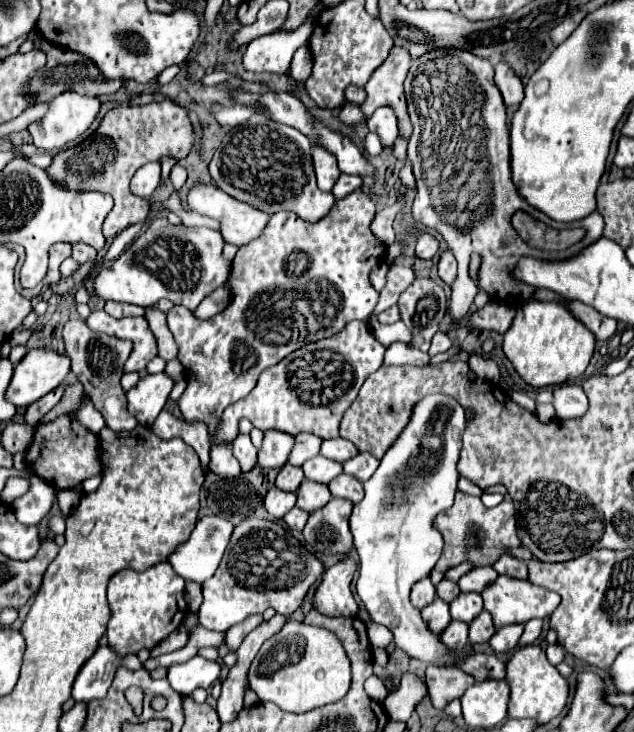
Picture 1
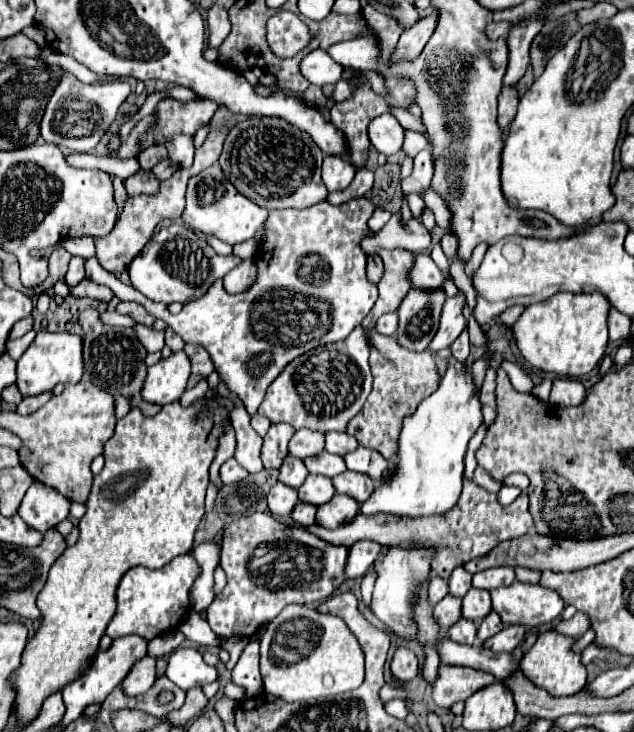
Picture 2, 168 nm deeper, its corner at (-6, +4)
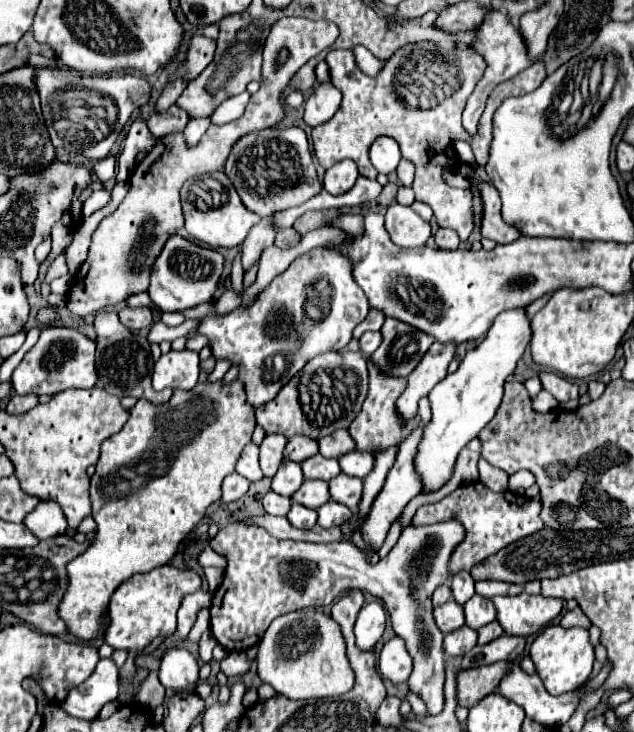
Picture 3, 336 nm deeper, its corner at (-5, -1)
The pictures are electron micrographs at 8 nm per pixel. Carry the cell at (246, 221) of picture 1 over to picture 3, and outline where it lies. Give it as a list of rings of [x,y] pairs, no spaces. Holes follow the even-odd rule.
[[[211,172],[201,174],[195,178],[189,178],[181,188],[181,206],[185,216],[185,228],[195,240],[211,248],[235,248],[241,246],[249,230],[261,222],[261,218],[253,212],[249,212],[239,194],[235,192],[233,184],[223,172]]]

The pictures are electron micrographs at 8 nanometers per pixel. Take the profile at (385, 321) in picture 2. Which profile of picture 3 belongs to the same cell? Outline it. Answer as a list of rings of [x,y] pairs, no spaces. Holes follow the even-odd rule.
[[[379,330],[377,332],[365,332],[361,336],[361,340],[359,340],[359,346],[361,346],[363,354],[371,356],[381,346],[381,332]]]

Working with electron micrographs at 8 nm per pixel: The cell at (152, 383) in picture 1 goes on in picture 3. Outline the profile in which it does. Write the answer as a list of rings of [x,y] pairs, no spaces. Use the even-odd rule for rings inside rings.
[[[169,350],[163,354],[153,370],[153,388],[157,392],[165,388],[191,390],[199,378],[199,354],[189,350]]]

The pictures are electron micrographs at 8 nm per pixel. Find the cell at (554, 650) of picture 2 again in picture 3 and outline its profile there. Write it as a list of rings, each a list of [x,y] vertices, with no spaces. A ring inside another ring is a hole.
[[[559,624],[547,626],[533,642],[529,656],[535,664],[535,670],[539,678],[543,680],[543,686],[549,694],[563,694],[567,690],[575,690],[581,686],[589,676],[595,662],[593,646],[589,642],[589,630],[585,628],[561,628]]]

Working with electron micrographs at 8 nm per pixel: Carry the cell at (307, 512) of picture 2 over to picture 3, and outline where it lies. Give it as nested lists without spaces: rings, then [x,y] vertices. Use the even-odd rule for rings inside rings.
[[[293,502],[289,514],[287,514],[287,520],[295,526],[295,528],[313,528],[317,524],[317,512],[315,510],[309,510],[297,502]]]

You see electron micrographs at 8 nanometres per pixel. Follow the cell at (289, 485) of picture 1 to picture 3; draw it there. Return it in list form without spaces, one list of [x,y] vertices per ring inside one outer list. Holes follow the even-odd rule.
[[[283,460],[277,474],[273,476],[273,492],[281,494],[281,496],[293,496],[295,490],[303,484],[303,472],[301,466],[297,462],[291,460]]]

